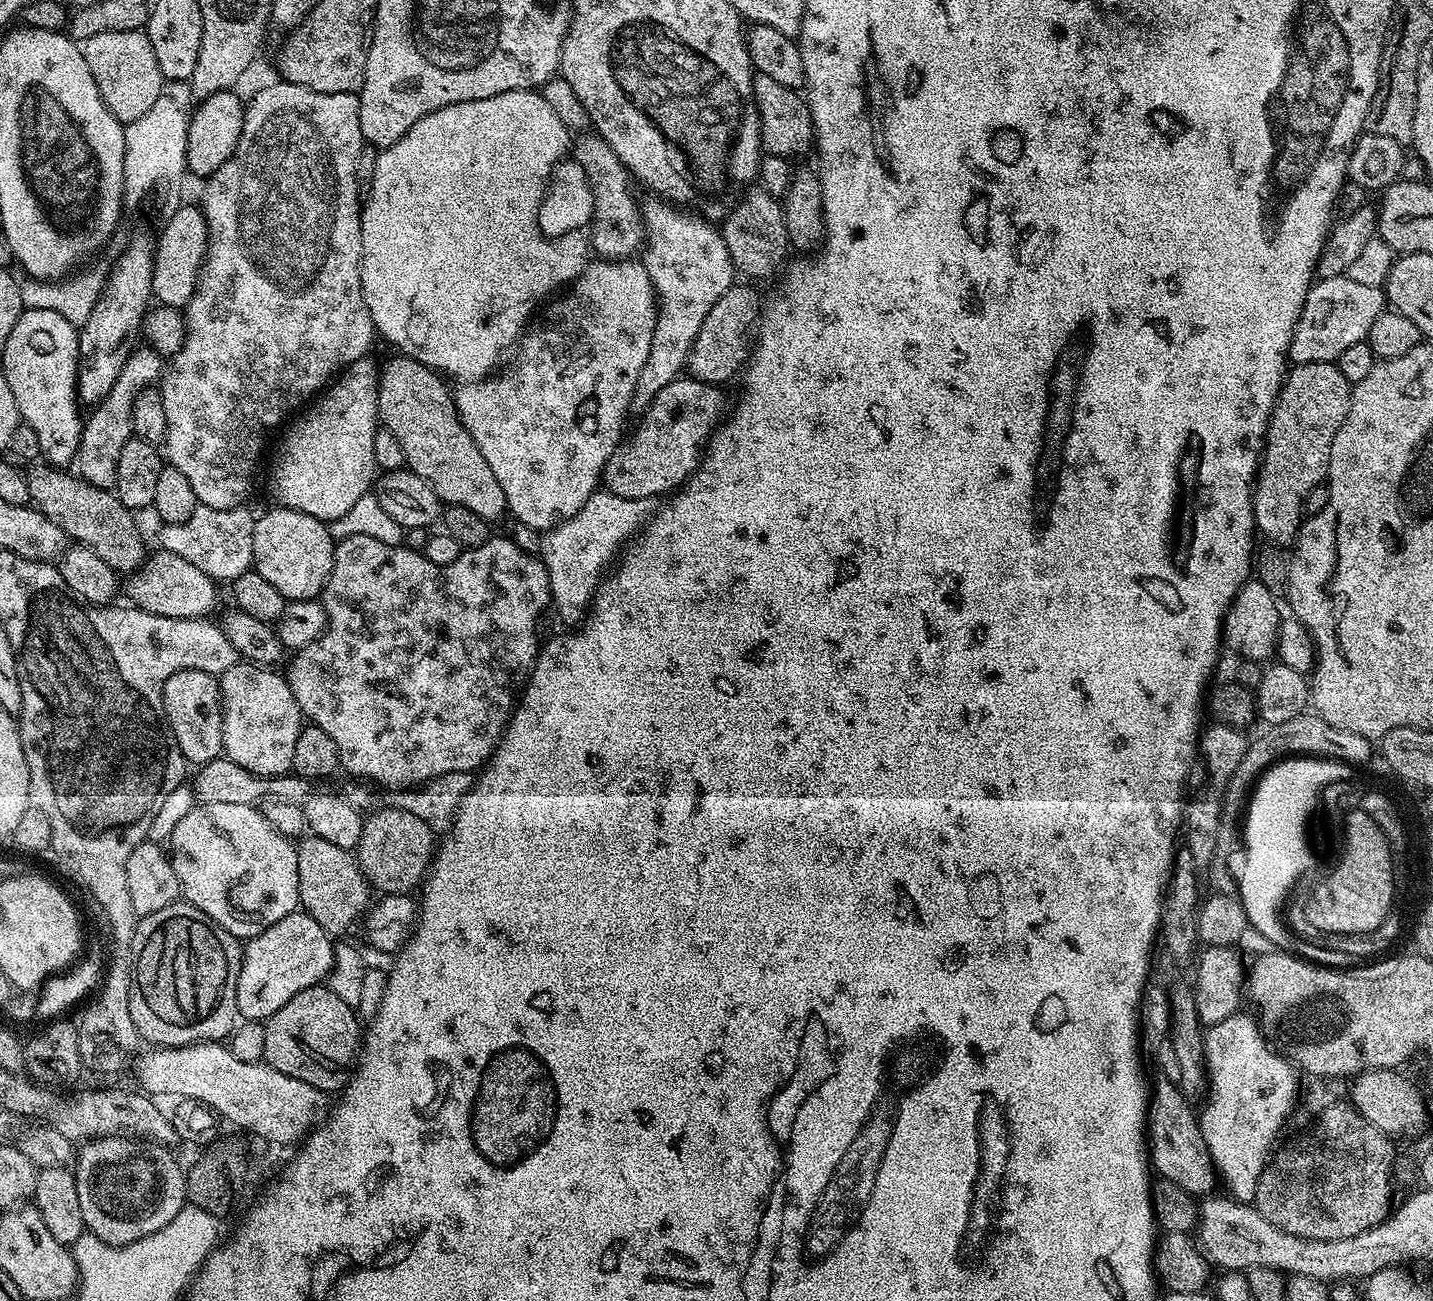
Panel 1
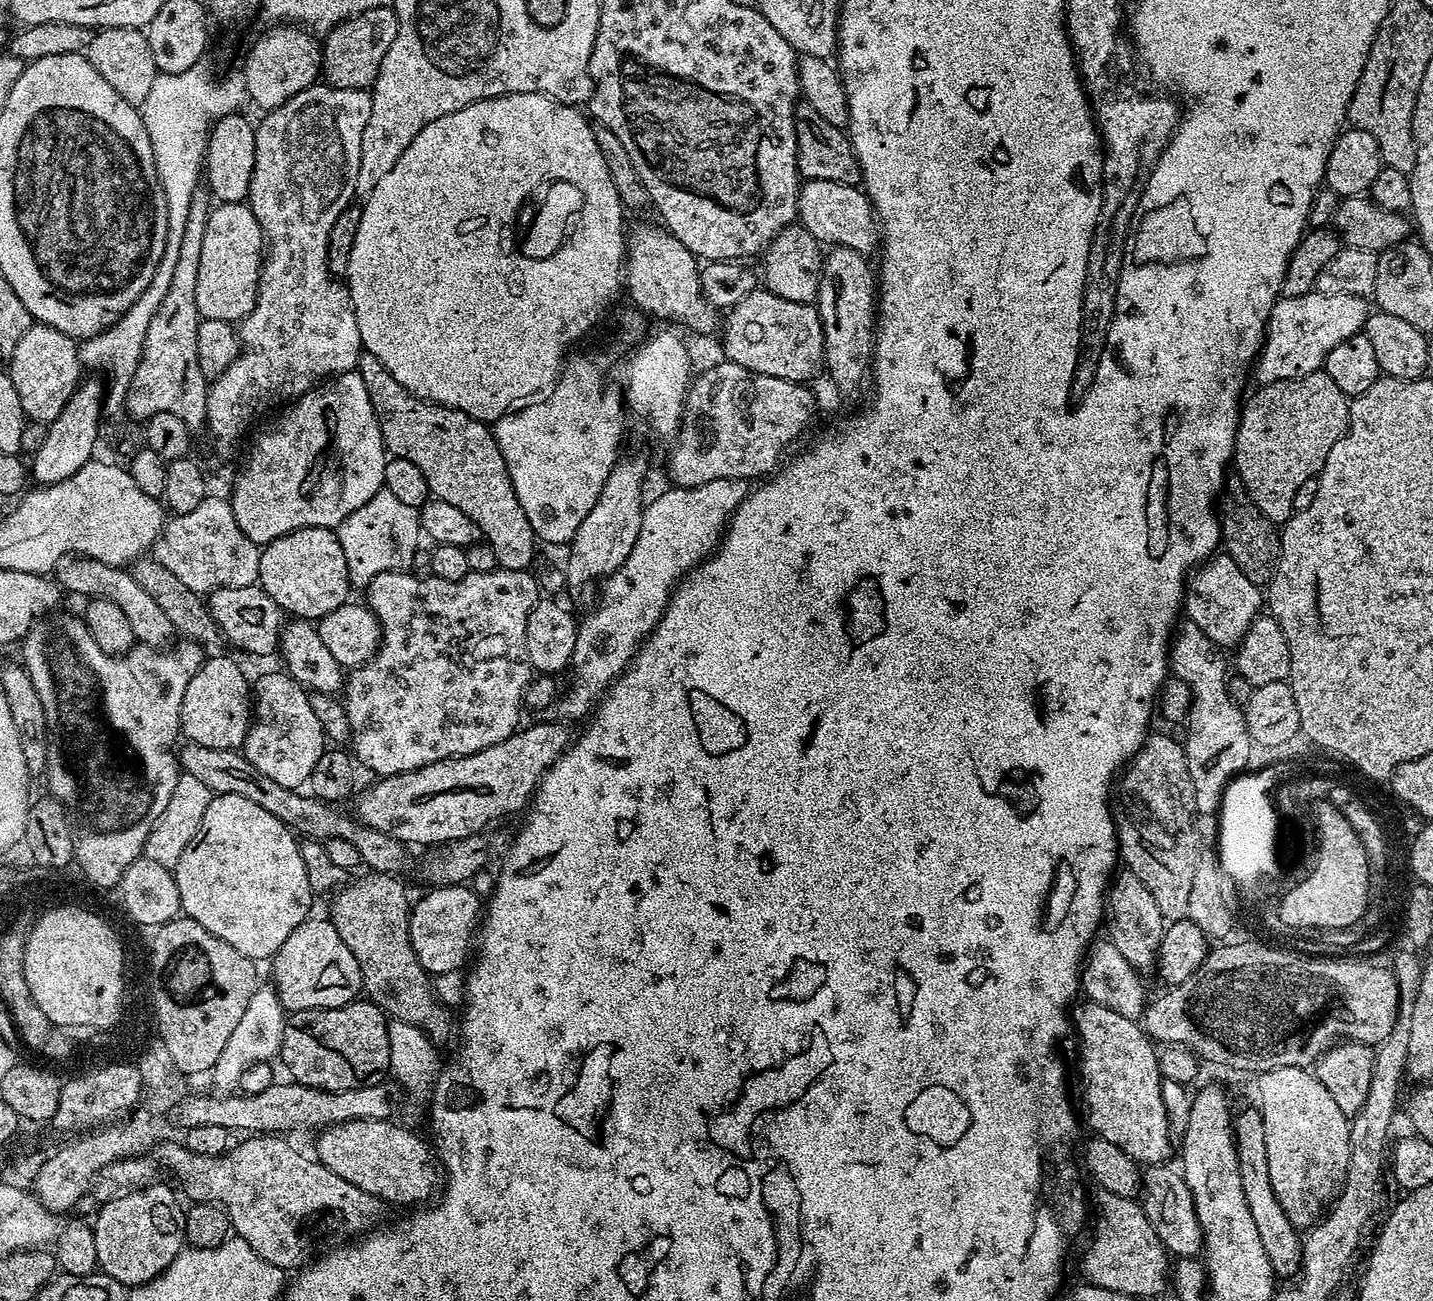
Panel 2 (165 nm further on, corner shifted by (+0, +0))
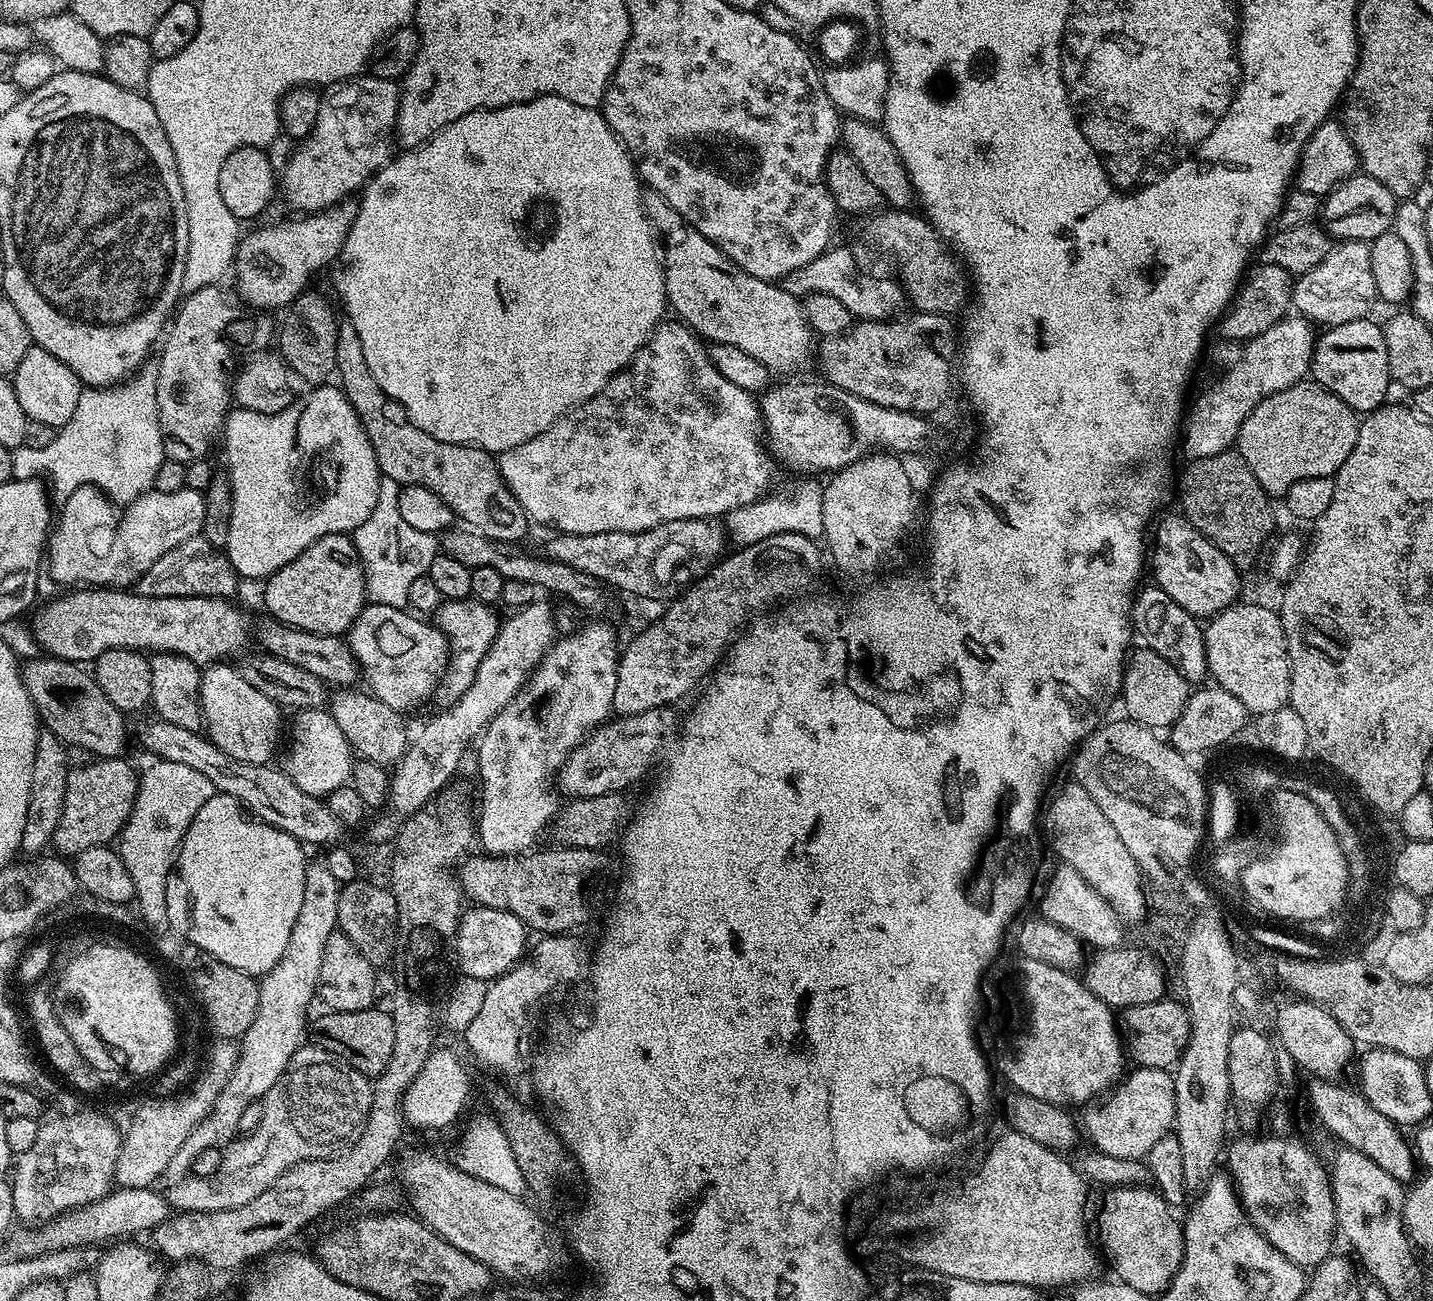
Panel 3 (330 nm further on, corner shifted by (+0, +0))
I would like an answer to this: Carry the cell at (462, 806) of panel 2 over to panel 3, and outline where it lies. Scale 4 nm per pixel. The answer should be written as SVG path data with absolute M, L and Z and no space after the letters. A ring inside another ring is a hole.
M672 706L646 710L642 714L613 719L611 722L605 722L599 728L595 728L583 744L580 744L568 755L566 762L560 767L560 773L556 776L559 791L568 798L594 798L595 796L605 796L611 792L623 793L624 788L638 783L652 767L654 767L653 769L657 767L656 759L659 758L660 751L664 747L667 749L677 739L678 716L676 720L676 710Z

